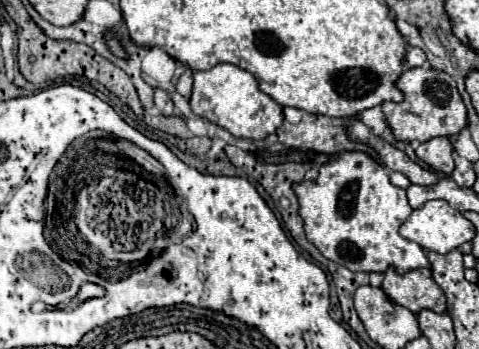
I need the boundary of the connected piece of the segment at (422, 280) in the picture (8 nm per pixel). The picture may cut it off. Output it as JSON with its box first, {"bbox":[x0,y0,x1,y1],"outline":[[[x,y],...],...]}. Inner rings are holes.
{"bbox":[382,266,446,314],"outline":[[[394,266],[384,272],[382,290],[392,298],[392,302],[406,306],[414,314],[422,308],[430,308],[434,312],[446,310],[446,294],[434,282],[430,270],[410,270],[406,274],[398,274]]]}

